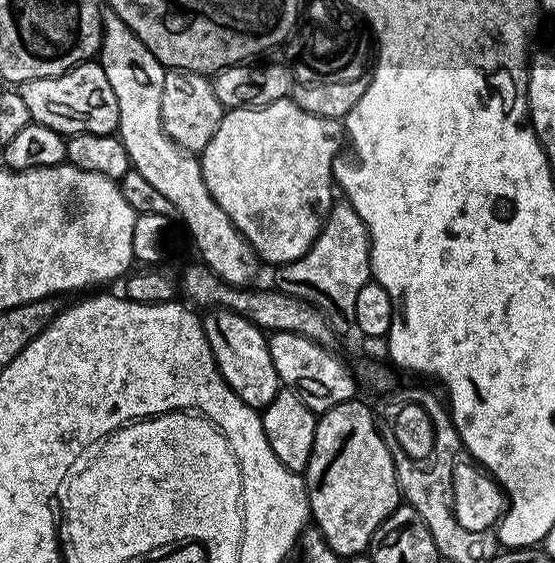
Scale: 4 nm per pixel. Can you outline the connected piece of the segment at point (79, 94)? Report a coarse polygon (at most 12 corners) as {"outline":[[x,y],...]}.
{"outline":[[97,60],[17,86],[35,125],[69,135],[118,127]]}

